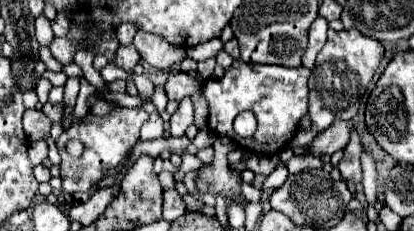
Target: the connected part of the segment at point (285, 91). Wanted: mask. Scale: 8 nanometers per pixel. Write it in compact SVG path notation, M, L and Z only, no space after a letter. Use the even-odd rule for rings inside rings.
M241 59L233 61L233 65L225 71L221 79L209 79L203 83L201 91L209 103L209 129L219 137L229 137L235 143L241 143L241 137L233 131L233 119L243 111L253 111L259 127L253 137L243 139L243 147L255 153L277 153L297 133L299 119L307 113L309 99L309 69L297 67L295 71L275 65L251 65Z

